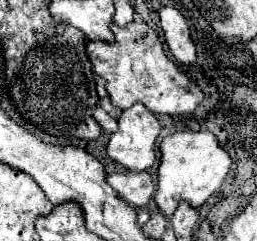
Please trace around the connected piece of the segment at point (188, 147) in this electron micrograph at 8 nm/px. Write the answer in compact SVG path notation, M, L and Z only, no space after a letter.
M181 131L165 137L161 141L161 163L157 169L157 195L155 203L165 217L171 217L179 205L179 201L187 201L193 207L203 205L225 181L231 157L225 149L219 147L213 133L193 133Z

